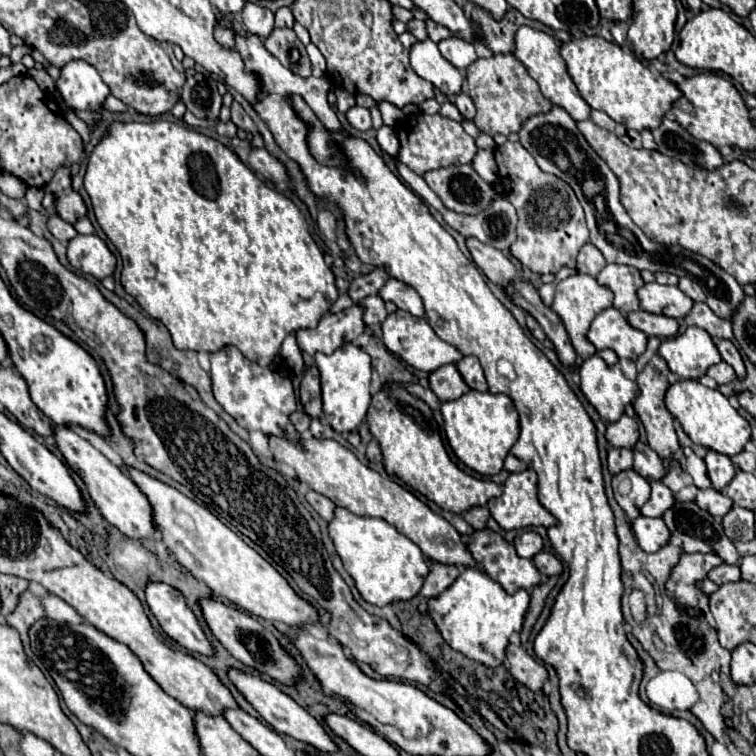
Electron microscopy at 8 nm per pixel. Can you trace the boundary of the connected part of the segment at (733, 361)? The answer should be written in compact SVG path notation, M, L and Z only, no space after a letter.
M720 340L718 344L718 350L720 350L720 356L724 362L728 362L734 370L736 370L736 378L738 380L744 380L746 378L746 368L744 368L744 362L742 362L742 356L740 352L736 350L736 346L728 340Z

